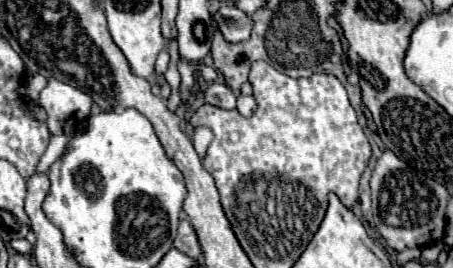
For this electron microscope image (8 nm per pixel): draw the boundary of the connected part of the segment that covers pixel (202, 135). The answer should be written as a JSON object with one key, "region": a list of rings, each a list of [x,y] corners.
{"region":[[[206,127],[196,128],[193,136],[193,145],[197,153],[201,158],[204,158],[206,155],[206,150],[212,141],[213,134]]]}

